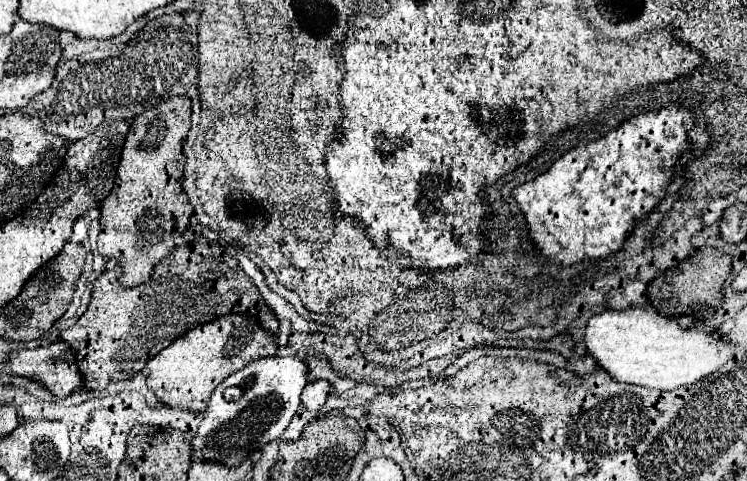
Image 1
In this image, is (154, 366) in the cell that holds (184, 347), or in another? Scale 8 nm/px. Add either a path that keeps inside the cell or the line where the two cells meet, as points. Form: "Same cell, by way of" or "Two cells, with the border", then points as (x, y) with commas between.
Same cell, by way of (171, 361)

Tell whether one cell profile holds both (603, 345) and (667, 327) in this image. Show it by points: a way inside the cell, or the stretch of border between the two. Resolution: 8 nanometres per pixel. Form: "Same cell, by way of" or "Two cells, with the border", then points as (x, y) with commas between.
Same cell, by way of (635, 337)

